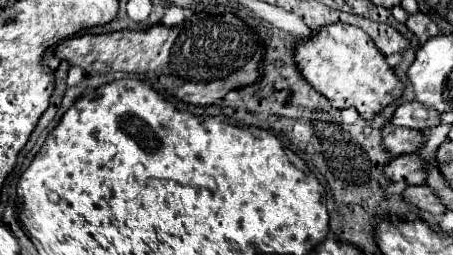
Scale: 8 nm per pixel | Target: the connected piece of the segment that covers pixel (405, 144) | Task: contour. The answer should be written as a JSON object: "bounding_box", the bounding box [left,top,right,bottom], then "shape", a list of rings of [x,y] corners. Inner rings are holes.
{"bounding_box":[383,125,425,157],"shape":[[[387,125],[383,129],[383,143],[393,157],[399,157],[399,155],[407,155],[407,153],[417,153],[419,147],[423,147],[425,137],[421,135],[419,129]]]}

